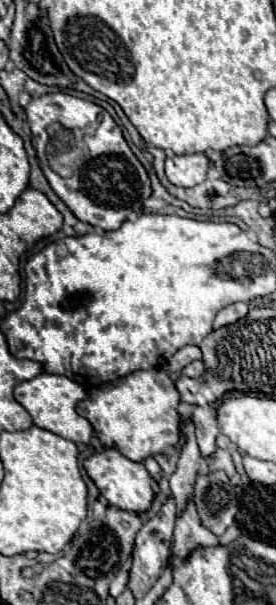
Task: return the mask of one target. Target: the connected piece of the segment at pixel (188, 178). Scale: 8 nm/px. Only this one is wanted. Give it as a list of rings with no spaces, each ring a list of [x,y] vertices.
[[[174,155],[166,159],[166,177],[176,187],[194,187],[206,179],[208,157],[206,155]]]

